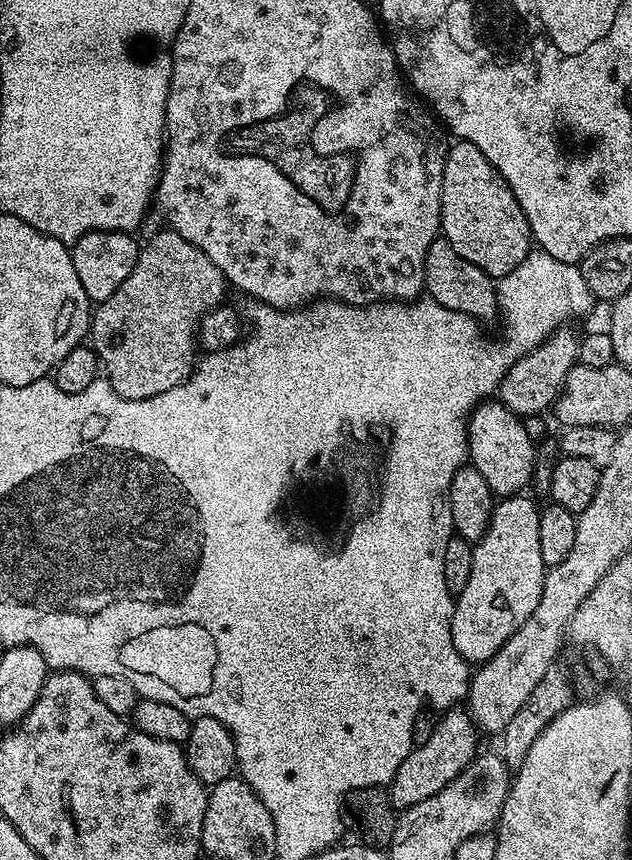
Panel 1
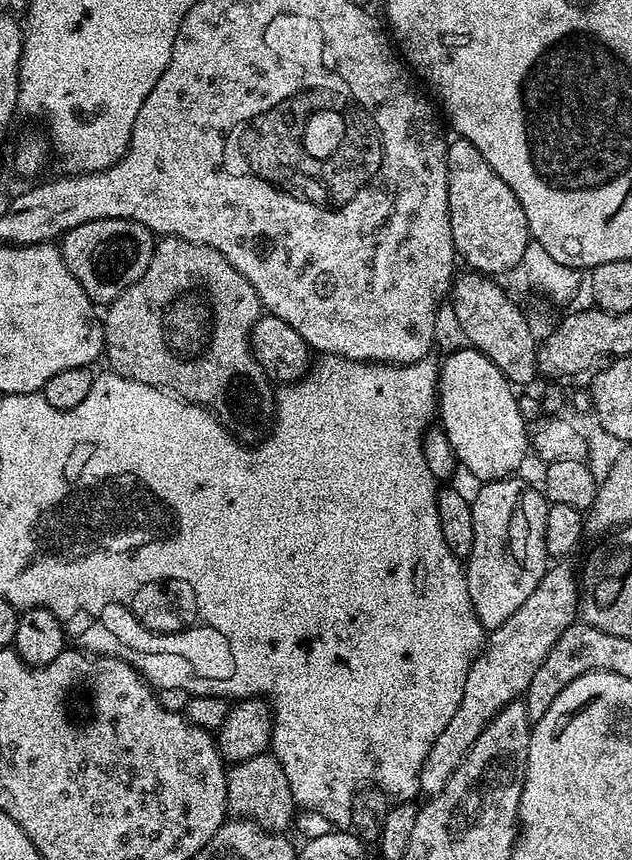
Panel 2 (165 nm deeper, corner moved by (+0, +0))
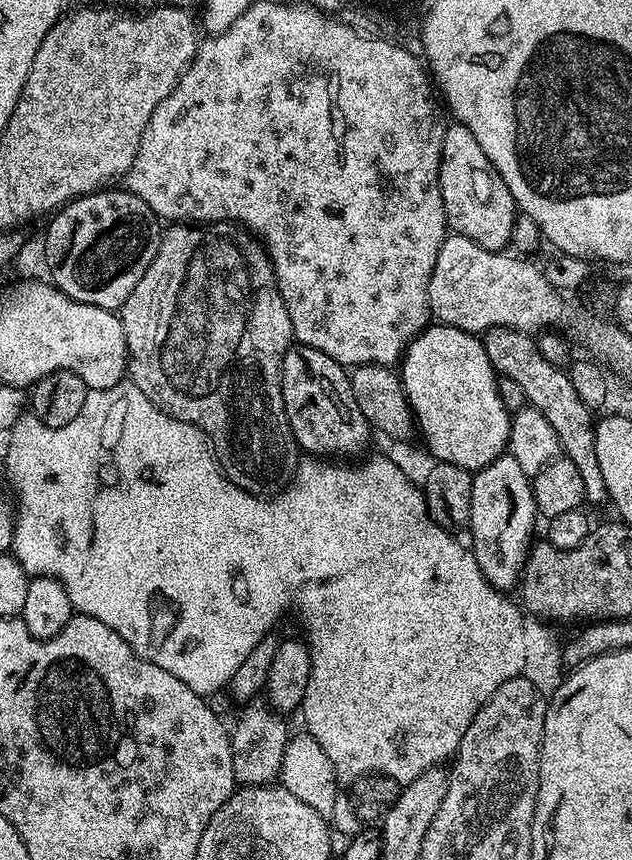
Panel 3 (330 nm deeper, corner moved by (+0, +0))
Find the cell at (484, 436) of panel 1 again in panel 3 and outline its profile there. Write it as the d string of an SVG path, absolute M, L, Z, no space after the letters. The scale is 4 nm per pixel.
M433 323L424 329L408 346L402 357L402 383L408 396L408 406L412 409L419 435L424 435L423 447L437 461L462 466L475 474L490 466L499 456L505 455L512 416L500 397L496 385L498 373L486 354L483 343L473 333L464 332L449 324Z

